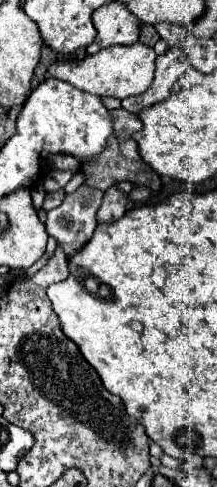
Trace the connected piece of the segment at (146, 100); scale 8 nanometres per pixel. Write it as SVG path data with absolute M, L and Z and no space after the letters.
M181 48L167 50L167 54L157 56L157 70L151 88L135 98L121 100L121 106L133 114L139 114L143 108L165 100L171 94L173 82L177 82L189 68L191 68L189 54L185 50Z

